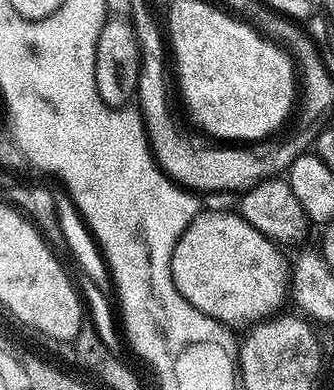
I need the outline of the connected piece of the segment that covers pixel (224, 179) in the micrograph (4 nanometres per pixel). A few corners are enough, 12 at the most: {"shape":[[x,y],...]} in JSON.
{"shape":[[149,42],[139,113],[177,185],[244,192],[286,173],[251,144],[197,142],[169,126],[167,62]]}

